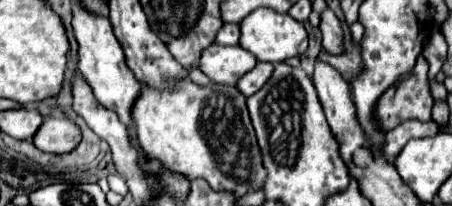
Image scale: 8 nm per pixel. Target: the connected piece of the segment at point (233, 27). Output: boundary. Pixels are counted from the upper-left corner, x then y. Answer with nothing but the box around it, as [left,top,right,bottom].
[216,23,240,45]

